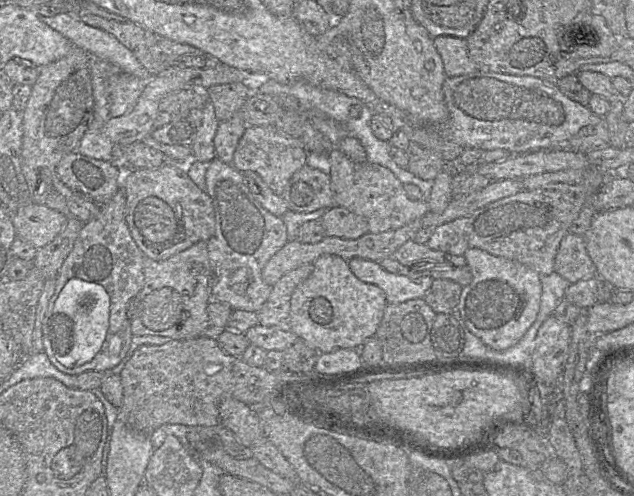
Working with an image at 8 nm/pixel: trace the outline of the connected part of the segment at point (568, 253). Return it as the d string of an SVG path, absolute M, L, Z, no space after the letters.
M568 233L562 238L554 261L554 272L570 284L597 276L582 235Z

